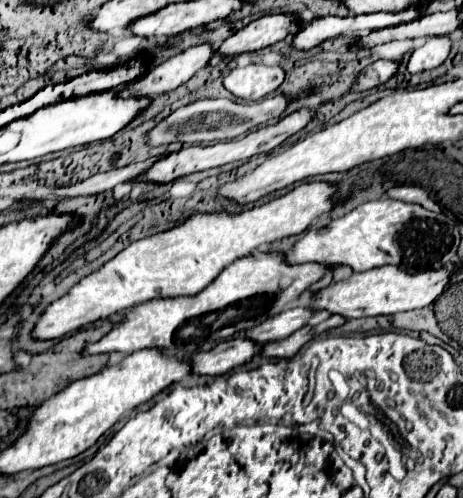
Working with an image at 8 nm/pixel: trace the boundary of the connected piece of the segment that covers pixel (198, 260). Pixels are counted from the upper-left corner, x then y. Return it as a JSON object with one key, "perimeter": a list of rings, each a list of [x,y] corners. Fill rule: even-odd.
{"perimeter":[[[300,182],[290,192],[282,194],[274,200],[268,200],[264,204],[240,210],[240,212],[228,212],[228,210],[196,212],[196,214],[188,216],[186,220],[178,222],[176,226],[172,226],[170,230],[164,230],[164,232],[152,234],[144,240],[132,242],[118,256],[114,256],[110,262],[106,262],[100,270],[82,278],[68,294],[64,294],[60,300],[56,300],[54,304],[50,304],[46,308],[40,322],[36,324],[34,336],[40,340],[60,338],[66,332],[84,328],[96,320],[110,318],[112,314],[116,314],[128,306],[134,306],[134,304],[140,304],[140,302],[146,302],[152,298],[198,294],[222,272],[222,268],[226,268],[234,260],[248,256],[252,250],[260,248],[262,244],[274,242],[284,236],[302,234],[312,224],[312,220],[316,220],[318,216],[328,214],[328,212],[332,212],[332,184],[330,182]]]}

